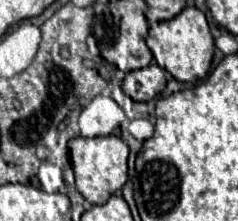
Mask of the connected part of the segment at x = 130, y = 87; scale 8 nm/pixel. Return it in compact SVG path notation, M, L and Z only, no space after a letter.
M152 62L146 68L128 72L122 82L124 94L136 102L150 102L164 88L166 88L166 72L156 62Z

